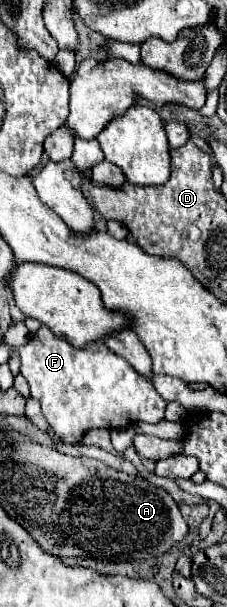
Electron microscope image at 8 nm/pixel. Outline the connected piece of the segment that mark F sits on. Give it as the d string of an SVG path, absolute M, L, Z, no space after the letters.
M41 327L29 339L29 343L19 347L17 351L21 357L21 373L31 387L31 397L41 403L41 411L47 423L55 429L59 437L65 439L65 443L77 443L85 431L95 427L117 429L117 427L129 427L139 421L159 423L163 419L167 401L155 391L153 383L143 375L139 375L123 357L111 353L101 341L93 341L77 349L65 339L57 337L49 327Z

